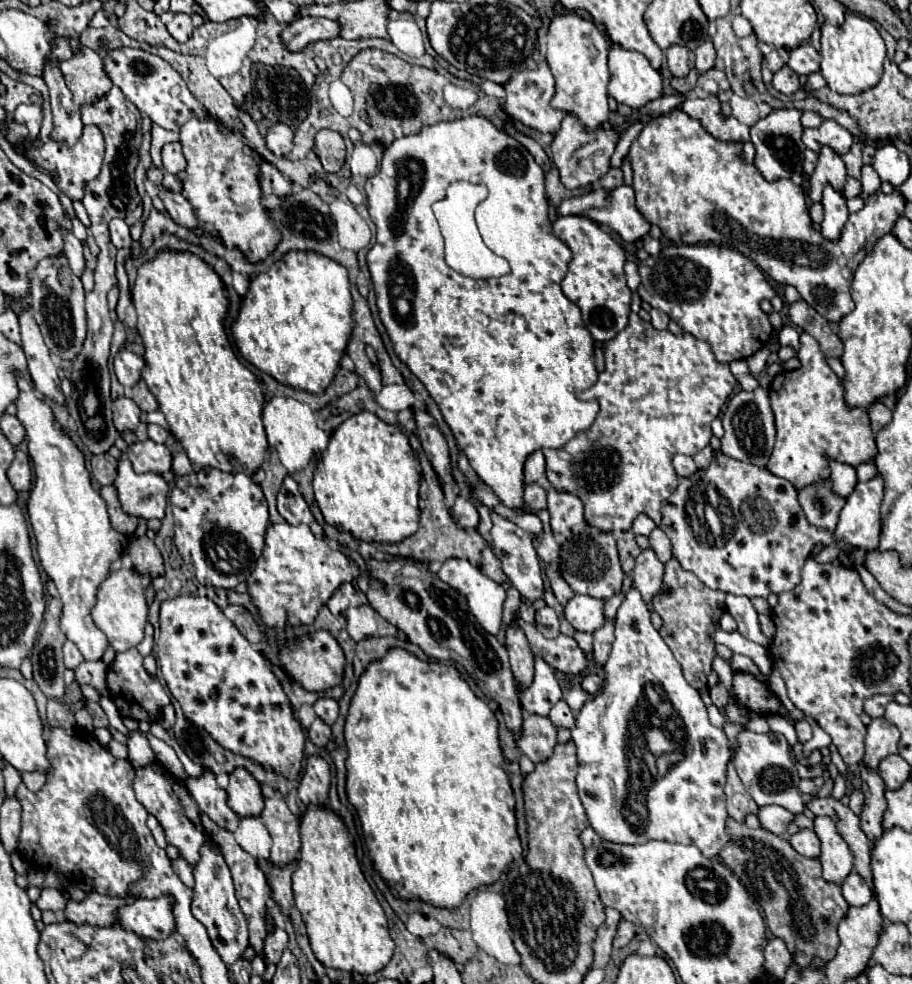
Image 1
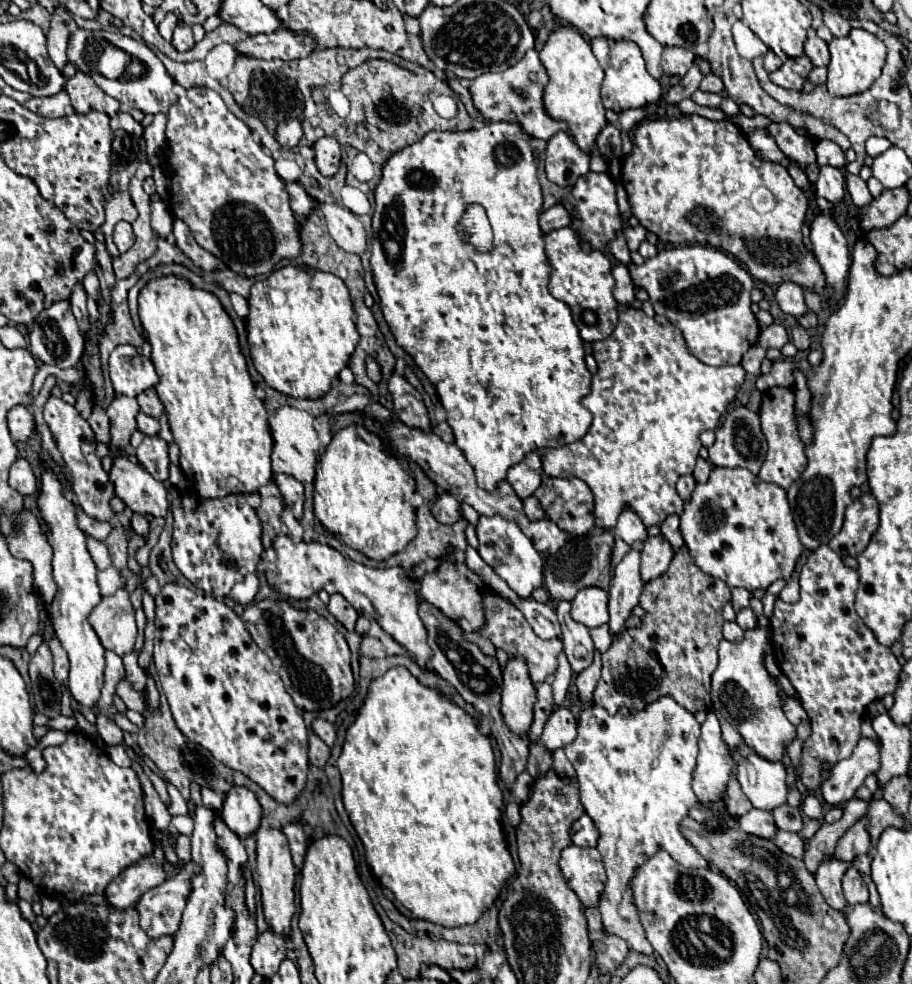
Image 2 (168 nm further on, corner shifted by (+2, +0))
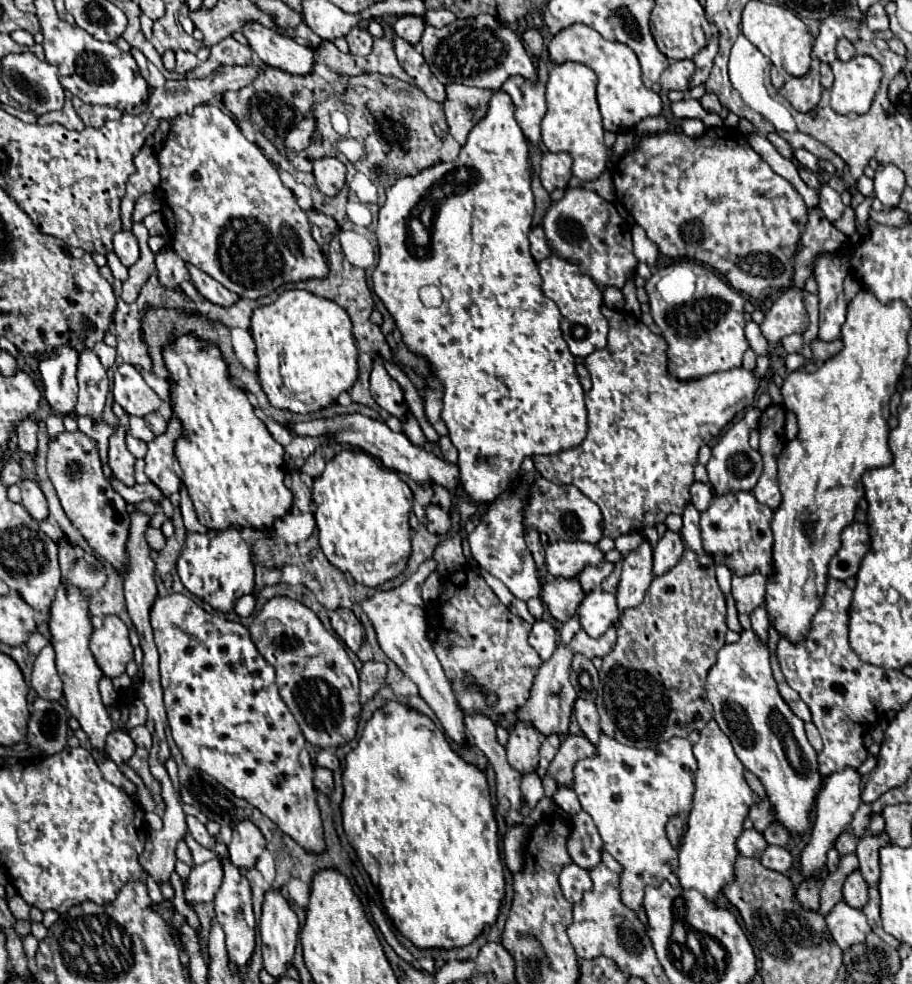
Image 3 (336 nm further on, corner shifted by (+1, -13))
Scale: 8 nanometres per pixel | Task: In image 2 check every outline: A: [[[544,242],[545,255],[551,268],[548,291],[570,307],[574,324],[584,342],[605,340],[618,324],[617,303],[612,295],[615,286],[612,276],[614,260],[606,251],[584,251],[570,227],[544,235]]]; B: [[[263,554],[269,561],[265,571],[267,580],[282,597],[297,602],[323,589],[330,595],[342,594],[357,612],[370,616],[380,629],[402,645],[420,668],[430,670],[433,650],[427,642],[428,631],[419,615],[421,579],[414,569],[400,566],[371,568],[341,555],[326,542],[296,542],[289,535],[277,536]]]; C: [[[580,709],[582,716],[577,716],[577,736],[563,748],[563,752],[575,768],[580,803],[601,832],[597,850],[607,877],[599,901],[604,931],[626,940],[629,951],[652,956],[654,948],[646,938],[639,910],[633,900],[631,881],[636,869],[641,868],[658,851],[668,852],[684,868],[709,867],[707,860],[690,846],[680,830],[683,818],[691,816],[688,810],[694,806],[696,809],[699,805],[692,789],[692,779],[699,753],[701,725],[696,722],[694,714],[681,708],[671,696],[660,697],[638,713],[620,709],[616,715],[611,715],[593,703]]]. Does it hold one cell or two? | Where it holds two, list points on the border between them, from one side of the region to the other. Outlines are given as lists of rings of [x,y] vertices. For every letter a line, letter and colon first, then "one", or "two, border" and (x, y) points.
A: one
B: one
C: one

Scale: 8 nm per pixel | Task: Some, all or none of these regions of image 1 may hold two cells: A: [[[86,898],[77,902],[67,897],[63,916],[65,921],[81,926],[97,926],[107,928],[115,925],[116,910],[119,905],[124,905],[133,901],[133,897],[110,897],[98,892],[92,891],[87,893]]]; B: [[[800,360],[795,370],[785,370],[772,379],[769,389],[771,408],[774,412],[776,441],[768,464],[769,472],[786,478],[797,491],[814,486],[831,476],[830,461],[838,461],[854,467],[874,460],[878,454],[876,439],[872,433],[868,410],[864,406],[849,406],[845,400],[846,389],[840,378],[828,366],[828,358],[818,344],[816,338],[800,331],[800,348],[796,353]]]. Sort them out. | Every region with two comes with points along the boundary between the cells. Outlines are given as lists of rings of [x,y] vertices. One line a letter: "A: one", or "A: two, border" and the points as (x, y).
A: one
B: one

